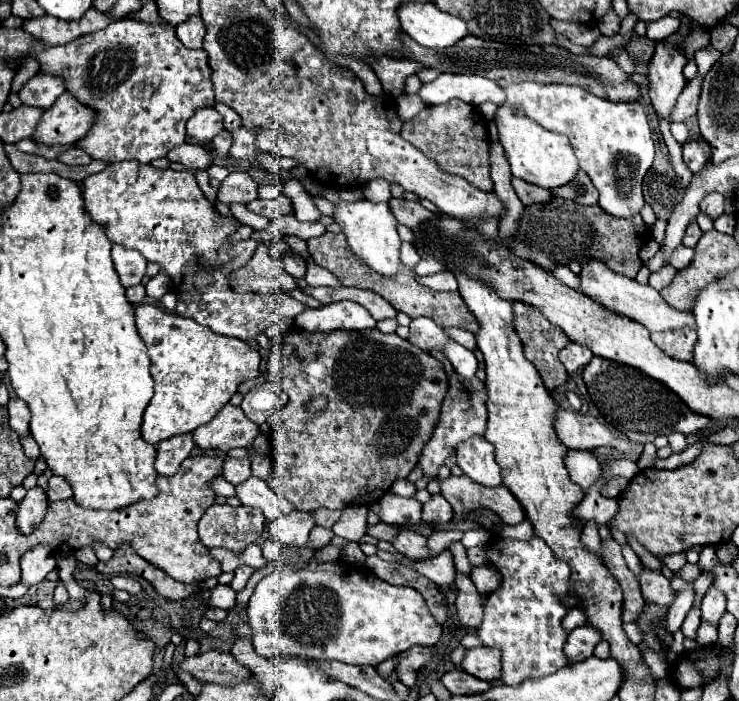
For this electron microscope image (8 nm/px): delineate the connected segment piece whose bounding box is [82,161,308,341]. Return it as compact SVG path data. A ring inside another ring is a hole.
M120 161L108 165L104 171L94 173L82 181L84 199L90 217L96 223L104 223L108 227L108 237L112 243L118 243L126 249L140 251L150 263L160 265L160 273L168 275L176 287L176 313L182 317L192 317L194 321L210 327L220 335L238 337L242 341L252 341L260 333L282 317L296 319L308 307L288 295L286 291L278 293L236 293L230 285L230 273L242 269L254 255L258 243L236 241L230 243L230 237L238 231L238 221L234 217L222 215L200 191L196 177L192 171L174 171L174 169L154 169L152 165L140 165L136 161Z

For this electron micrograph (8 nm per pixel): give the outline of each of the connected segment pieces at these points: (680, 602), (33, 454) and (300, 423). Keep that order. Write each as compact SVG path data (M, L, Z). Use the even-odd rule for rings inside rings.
M686 581L686 585L688 587L680 591L680 595L676 597L676 601L668 609L668 615L666 615L666 631L668 633L676 633L682 627L682 621L684 621L686 613L690 611L692 603L694 603L694 597L696 597L694 581Z
M23 437L20 439L20 442L24 448L24 453L27 457L34 460L40 457L39 447L36 441L34 441L33 437Z
M366 329L366 331L334 331L332 335L308 335L308 331L288 333L280 341L280 373L282 373L280 387L288 395L290 401L288 401L286 407L282 407L280 411L276 411L266 421L270 425L271 457L273 463L272 477L270 477L268 485L280 497L288 499L298 511L314 511L314 509L320 509L320 507L326 507L326 509L344 509L344 507L356 505L356 503L358 505L372 505L374 501L378 501L384 493L388 493L388 489L392 487L392 483L396 479L408 477L408 473L416 467L422 449L428 443L428 437L434 433L434 427L436 427L438 417L440 417L440 407L442 407L444 395L448 391L448 375L446 375L446 369L444 369L444 365L436 357L432 357L430 353L418 349L410 341L398 337L396 333L384 335L378 329ZM318 395L326 397L326 409L324 411L310 413L308 407L306 407L306 403L312 401Z

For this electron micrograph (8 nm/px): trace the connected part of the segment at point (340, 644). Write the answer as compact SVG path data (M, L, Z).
M315 555L304 569L297 570L291 565L278 567L256 585L248 601L248 623L254 631L254 651L266 659L296 653L308 659L336 659L370 667L376 667L414 645L434 647L442 637L442 627L432 619L424 597L412 587L394 587L376 579L376 575L364 567L353 567L340 559L333 563L319 562Z

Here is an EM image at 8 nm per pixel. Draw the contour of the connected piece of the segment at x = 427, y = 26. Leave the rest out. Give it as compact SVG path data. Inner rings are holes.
M432 1L406 3L398 11L402 29L422 47L448 49L468 35L464 19L440 11Z

